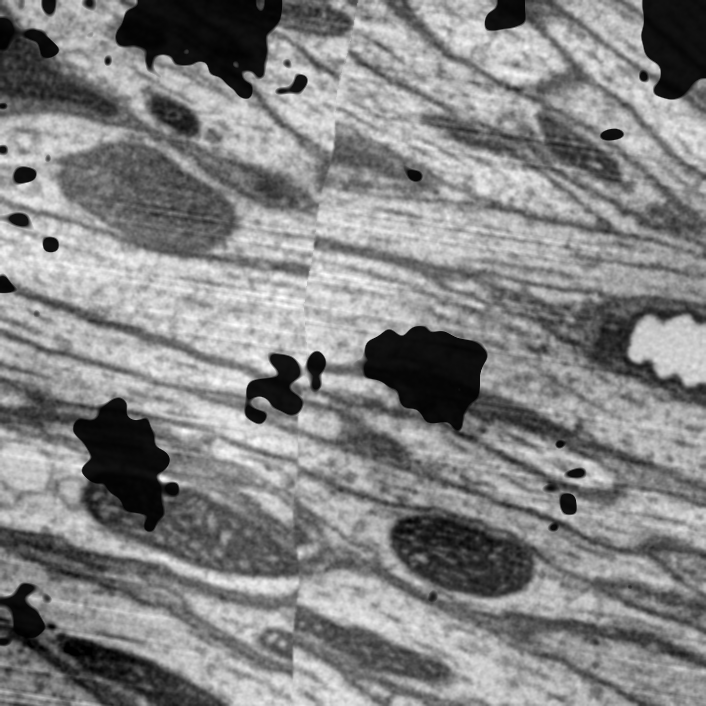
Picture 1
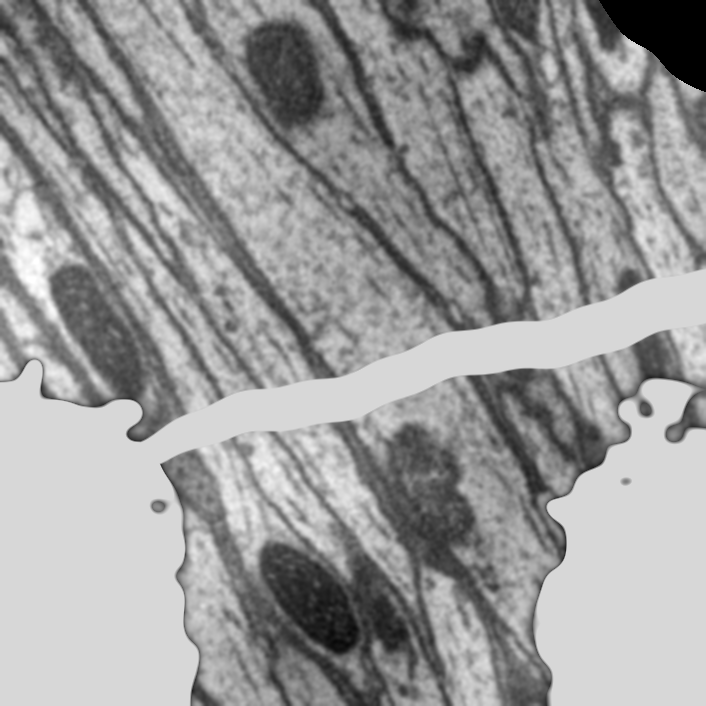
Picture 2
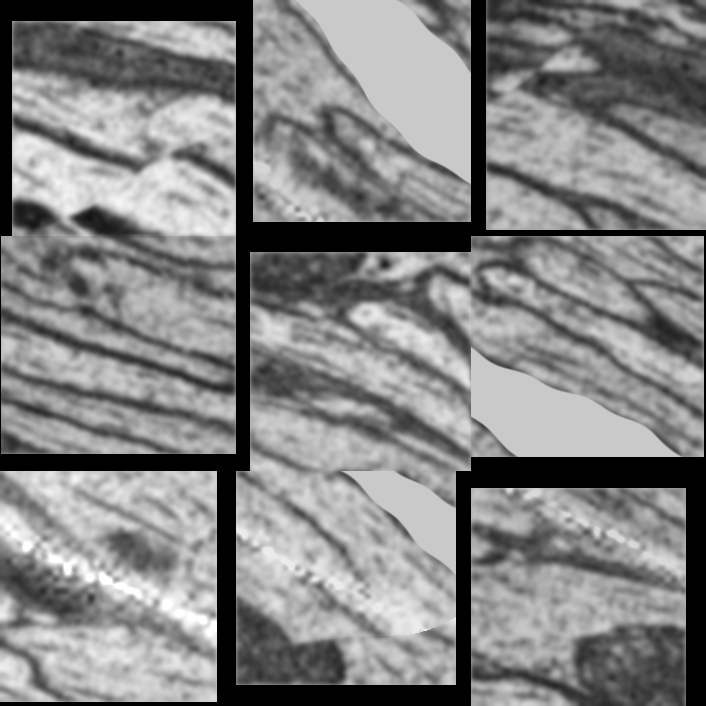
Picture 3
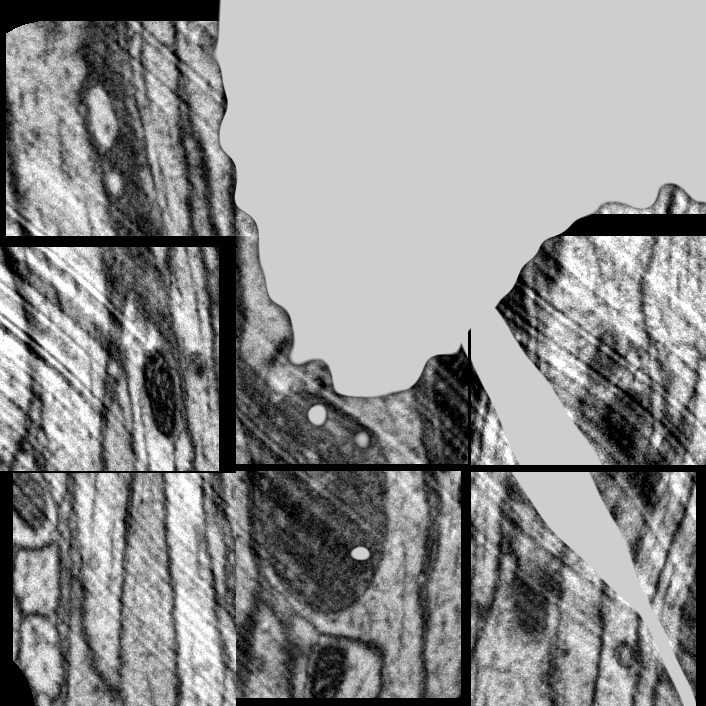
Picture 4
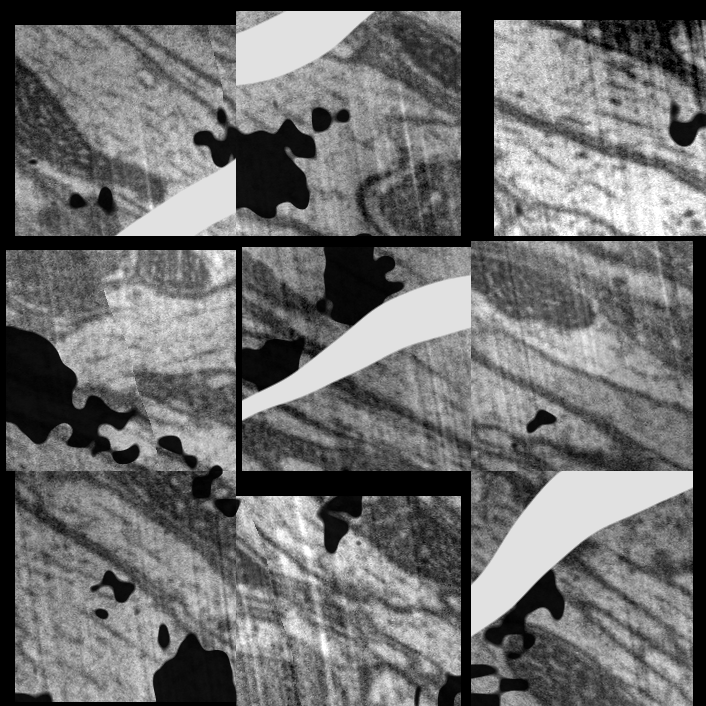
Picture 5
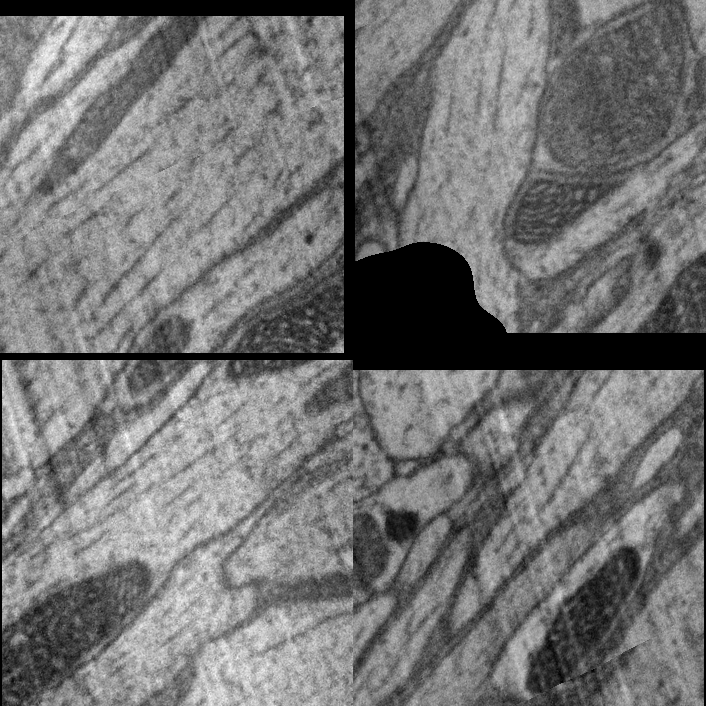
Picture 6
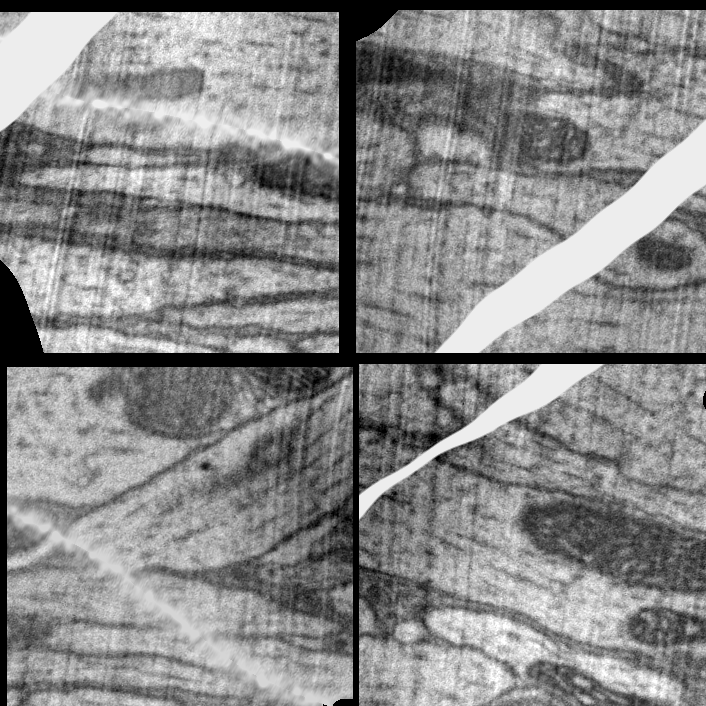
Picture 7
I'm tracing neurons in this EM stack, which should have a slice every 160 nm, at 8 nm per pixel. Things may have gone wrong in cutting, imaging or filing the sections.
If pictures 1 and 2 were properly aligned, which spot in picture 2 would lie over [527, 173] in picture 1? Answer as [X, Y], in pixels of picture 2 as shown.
[583, 299]

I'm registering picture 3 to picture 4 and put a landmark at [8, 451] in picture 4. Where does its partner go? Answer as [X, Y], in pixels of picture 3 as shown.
[545, 219]

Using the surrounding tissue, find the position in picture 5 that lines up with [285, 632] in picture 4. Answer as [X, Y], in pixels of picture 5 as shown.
[126, 296]

